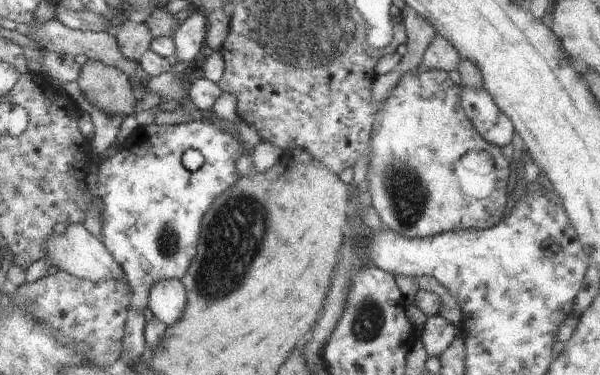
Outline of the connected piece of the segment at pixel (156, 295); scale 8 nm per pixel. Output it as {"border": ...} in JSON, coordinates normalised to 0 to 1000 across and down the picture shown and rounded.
{"border":[[[298,744],[272,747],[252,768],[247,819],[257,848],[278,872],[303,848],[310,813],[310,776]]]}

